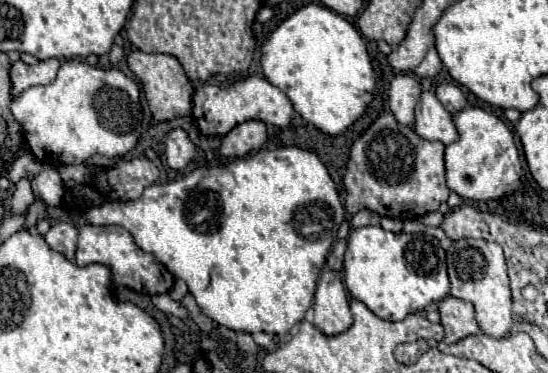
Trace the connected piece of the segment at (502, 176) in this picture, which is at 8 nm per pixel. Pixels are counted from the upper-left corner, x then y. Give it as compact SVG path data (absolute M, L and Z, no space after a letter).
M466 107L456 117L460 139L446 147L446 183L464 199L488 201L498 199L506 191L512 191L520 185L522 165L520 155L514 143L514 135L508 125L496 115L480 109Z

